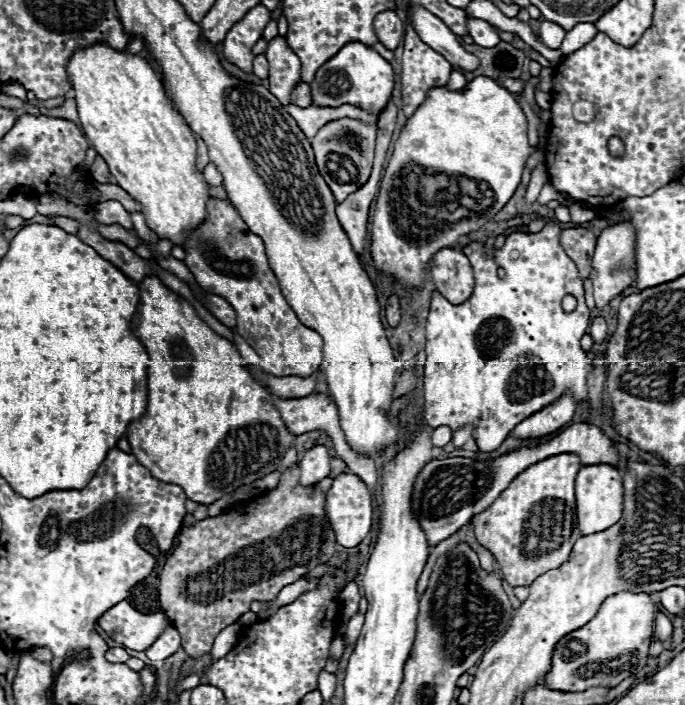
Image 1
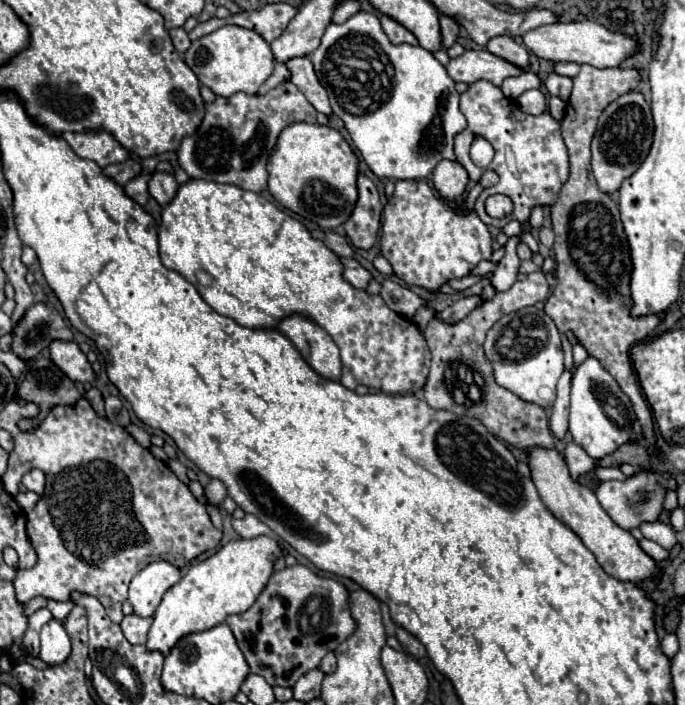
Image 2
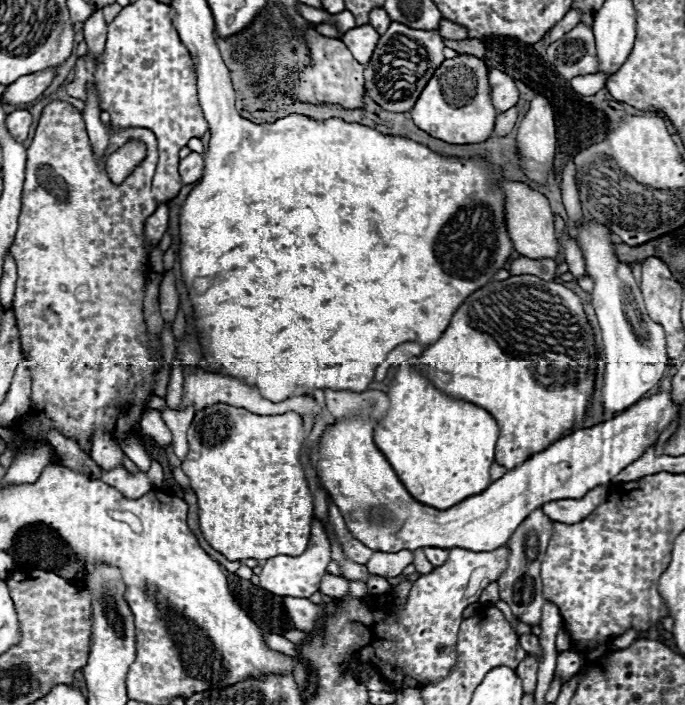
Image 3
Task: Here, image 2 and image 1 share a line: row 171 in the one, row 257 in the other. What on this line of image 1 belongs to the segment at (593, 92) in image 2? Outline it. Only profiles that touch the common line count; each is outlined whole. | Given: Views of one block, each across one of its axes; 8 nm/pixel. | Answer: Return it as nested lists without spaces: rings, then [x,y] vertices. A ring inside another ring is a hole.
[[[570,228],[570,230],[562,230],[562,238],[560,238],[566,254],[574,260],[574,264],[578,266],[580,278],[586,280],[590,276],[590,258],[594,254],[594,246],[596,246],[596,236],[590,228]]]

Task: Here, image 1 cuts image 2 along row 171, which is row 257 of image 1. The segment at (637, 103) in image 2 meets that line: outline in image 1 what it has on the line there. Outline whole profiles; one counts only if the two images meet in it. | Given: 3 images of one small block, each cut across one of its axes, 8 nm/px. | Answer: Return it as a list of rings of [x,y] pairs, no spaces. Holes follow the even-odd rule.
[[[630,222],[610,224],[602,230],[596,242],[596,250],[592,256],[592,274],[590,274],[592,286],[594,286],[594,300],[598,308],[604,308],[620,296],[628,286],[634,286],[636,282],[636,230],[632,230]]]

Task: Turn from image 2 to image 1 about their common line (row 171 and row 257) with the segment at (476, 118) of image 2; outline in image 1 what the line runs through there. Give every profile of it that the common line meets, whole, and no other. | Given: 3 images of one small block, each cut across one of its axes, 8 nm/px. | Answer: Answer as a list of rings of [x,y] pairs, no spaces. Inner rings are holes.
[[[548,222],[544,226],[544,230],[536,232],[536,234],[524,234],[524,232],[514,232],[510,236],[506,236],[506,242],[502,248],[494,248],[494,258],[484,258],[484,242],[470,242],[462,252],[466,254],[466,258],[470,260],[472,264],[472,270],[474,270],[474,280],[476,280],[476,286],[474,286],[474,292],[472,296],[462,302],[462,304],[450,304],[444,296],[438,294],[438,290],[434,290],[432,294],[432,302],[430,302],[430,312],[428,312],[428,322],[426,322],[426,362],[424,362],[424,418],[426,418],[426,424],[436,428],[436,426],[448,426],[450,430],[460,430],[462,426],[470,424],[472,426],[472,436],[478,444],[480,450],[484,452],[490,452],[490,450],[496,450],[504,438],[510,434],[510,430],[520,424],[524,418],[532,416],[534,412],[542,410],[544,406],[552,404],[554,400],[558,400],[568,388],[576,394],[578,400],[586,400],[588,396],[588,388],[586,388],[586,378],[592,370],[592,364],[590,360],[586,358],[584,350],[580,348],[580,338],[586,334],[586,328],[590,324],[590,312],[588,312],[588,306],[584,302],[584,286],[582,286],[582,280],[578,276],[578,268],[576,264],[566,256],[562,244],[560,244],[560,234],[562,234],[562,228],[554,222]],[[498,268],[502,268],[506,272],[506,278],[500,282],[498,280]],[[566,294],[572,294],[576,296],[578,300],[578,308],[570,314],[564,314],[562,312],[562,298]]]

